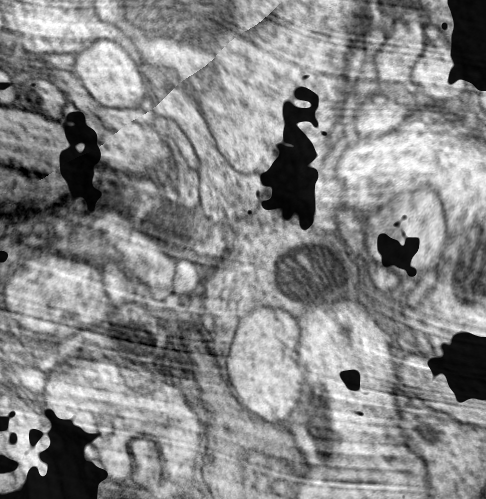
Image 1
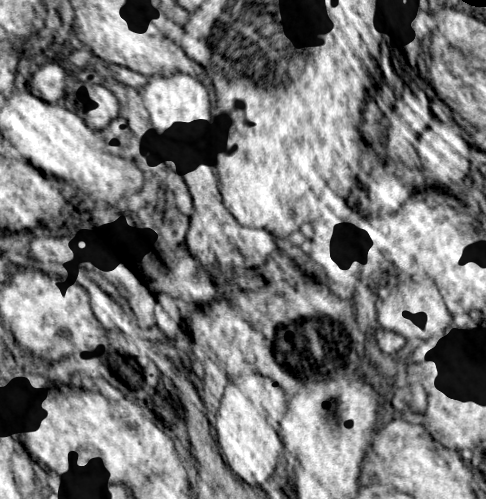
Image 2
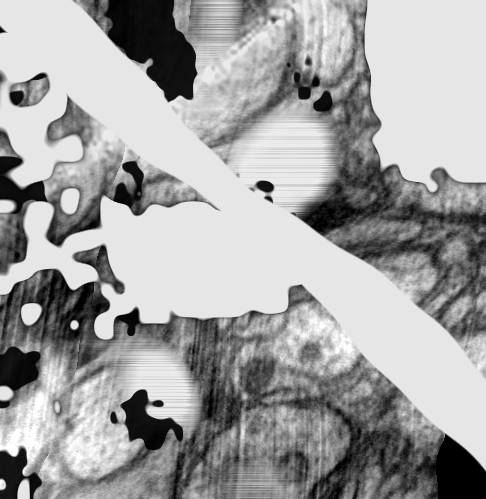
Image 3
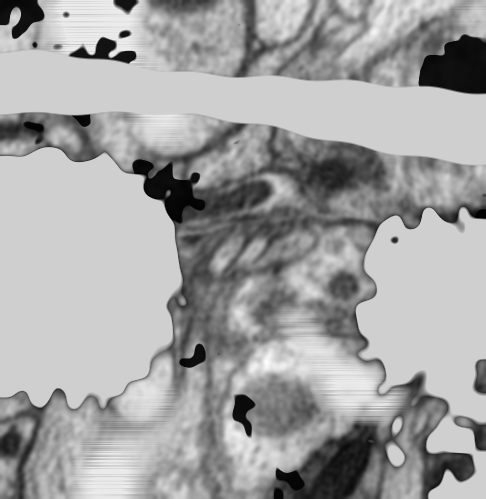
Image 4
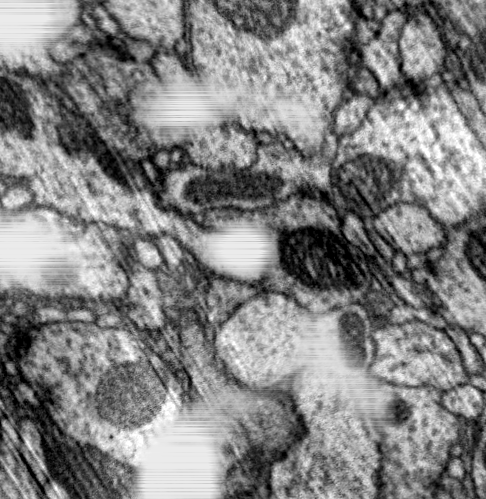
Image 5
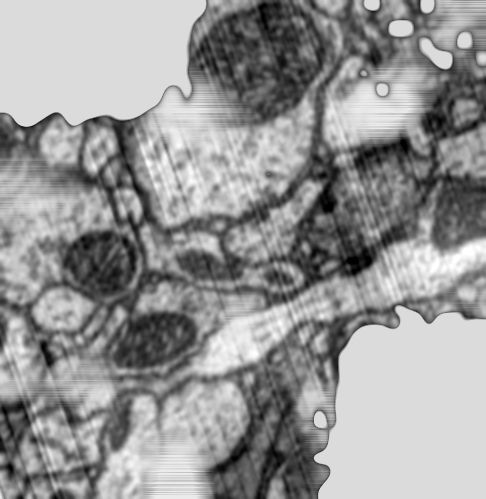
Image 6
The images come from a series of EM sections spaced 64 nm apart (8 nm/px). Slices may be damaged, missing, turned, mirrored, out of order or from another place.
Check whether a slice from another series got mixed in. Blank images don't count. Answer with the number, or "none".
none

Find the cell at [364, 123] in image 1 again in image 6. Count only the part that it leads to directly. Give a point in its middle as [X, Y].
[129, 206]

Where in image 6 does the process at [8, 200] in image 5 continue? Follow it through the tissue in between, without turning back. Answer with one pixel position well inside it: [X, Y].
[465, 294]

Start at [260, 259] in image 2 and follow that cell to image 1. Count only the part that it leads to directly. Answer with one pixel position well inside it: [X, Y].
[223, 195]

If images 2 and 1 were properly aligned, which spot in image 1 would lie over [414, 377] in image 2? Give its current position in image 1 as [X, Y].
[411, 322]

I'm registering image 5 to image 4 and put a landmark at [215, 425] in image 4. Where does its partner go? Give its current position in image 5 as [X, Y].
[180, 392]

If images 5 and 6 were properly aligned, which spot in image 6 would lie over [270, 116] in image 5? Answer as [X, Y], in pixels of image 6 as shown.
[213, 200]

